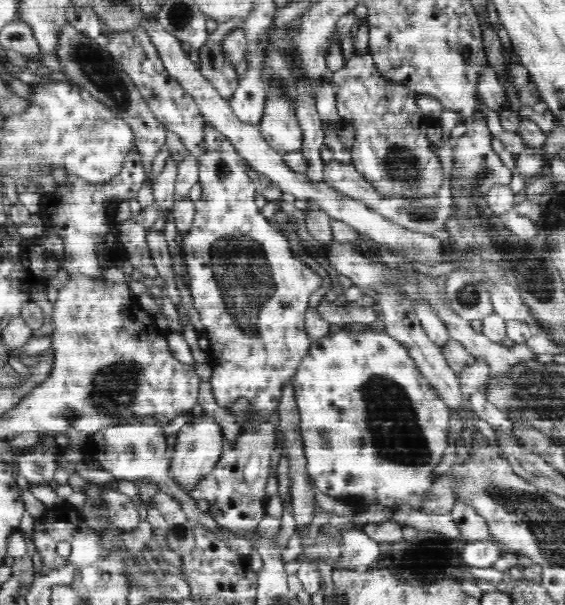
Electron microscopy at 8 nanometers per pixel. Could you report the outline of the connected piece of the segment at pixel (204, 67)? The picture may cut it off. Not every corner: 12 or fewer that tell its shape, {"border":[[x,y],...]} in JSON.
{"border":[[243,21],[219,23],[199,48],[199,71],[225,101],[240,77],[222,43]]}

